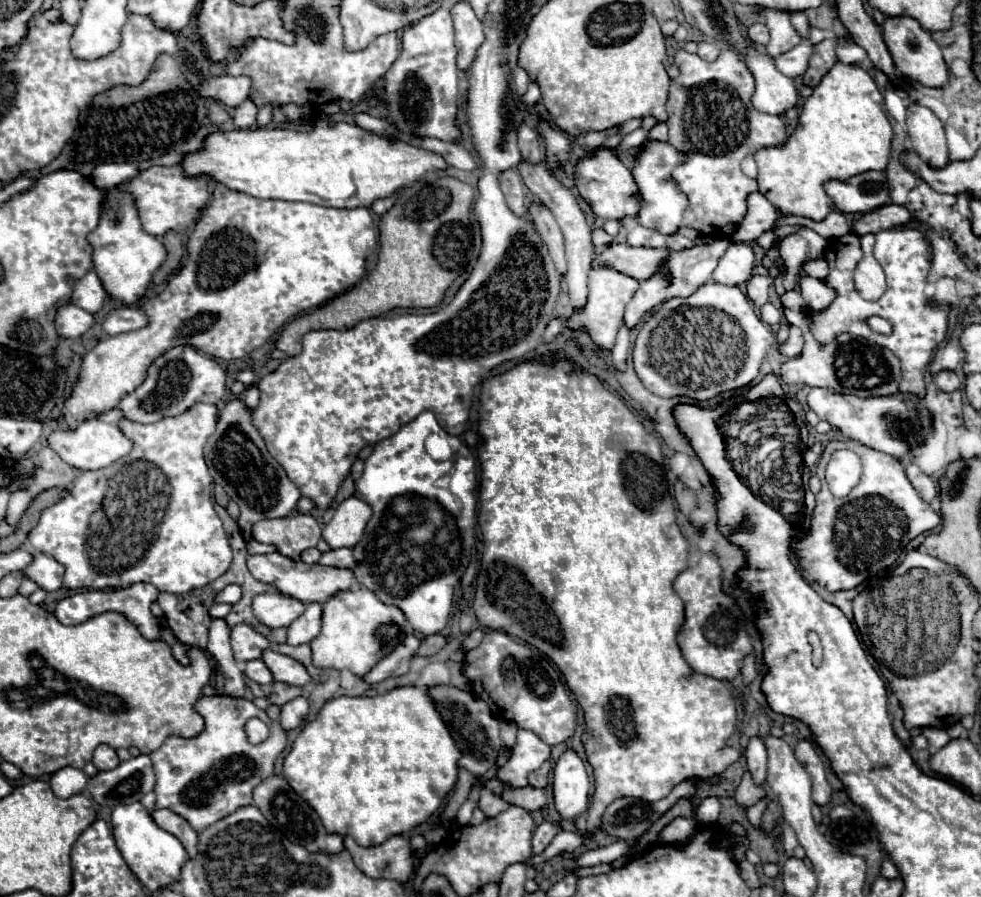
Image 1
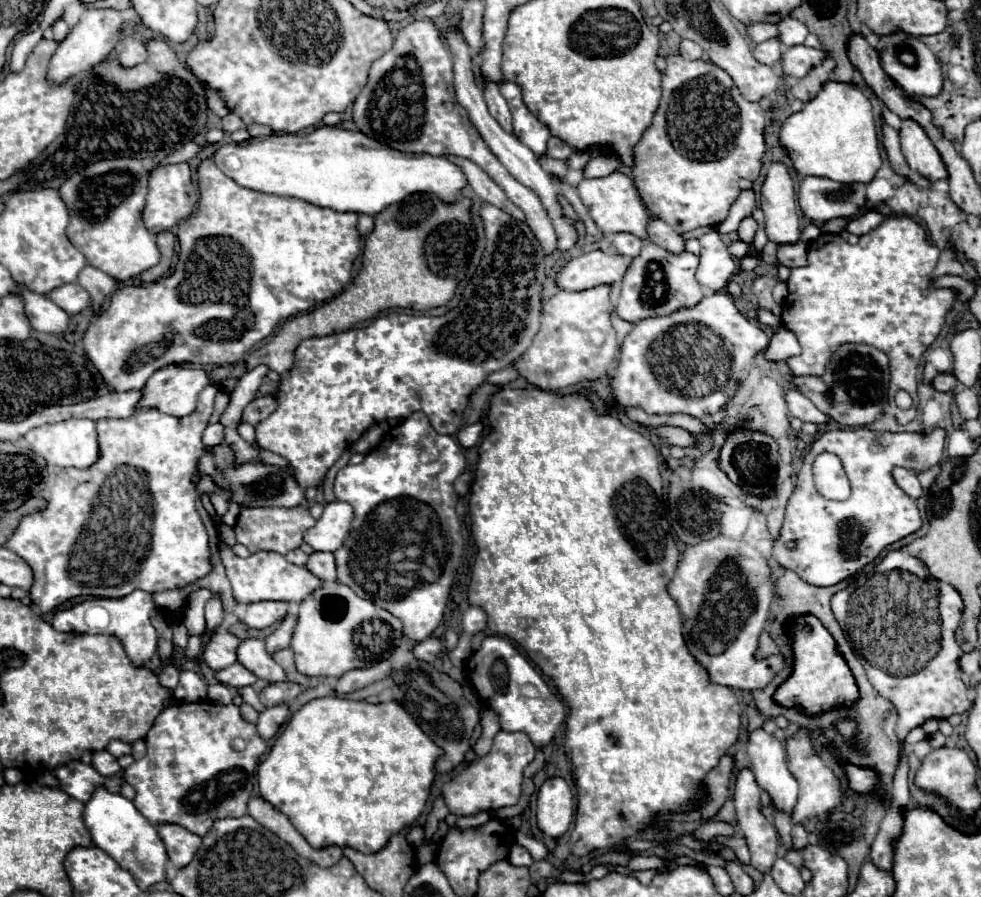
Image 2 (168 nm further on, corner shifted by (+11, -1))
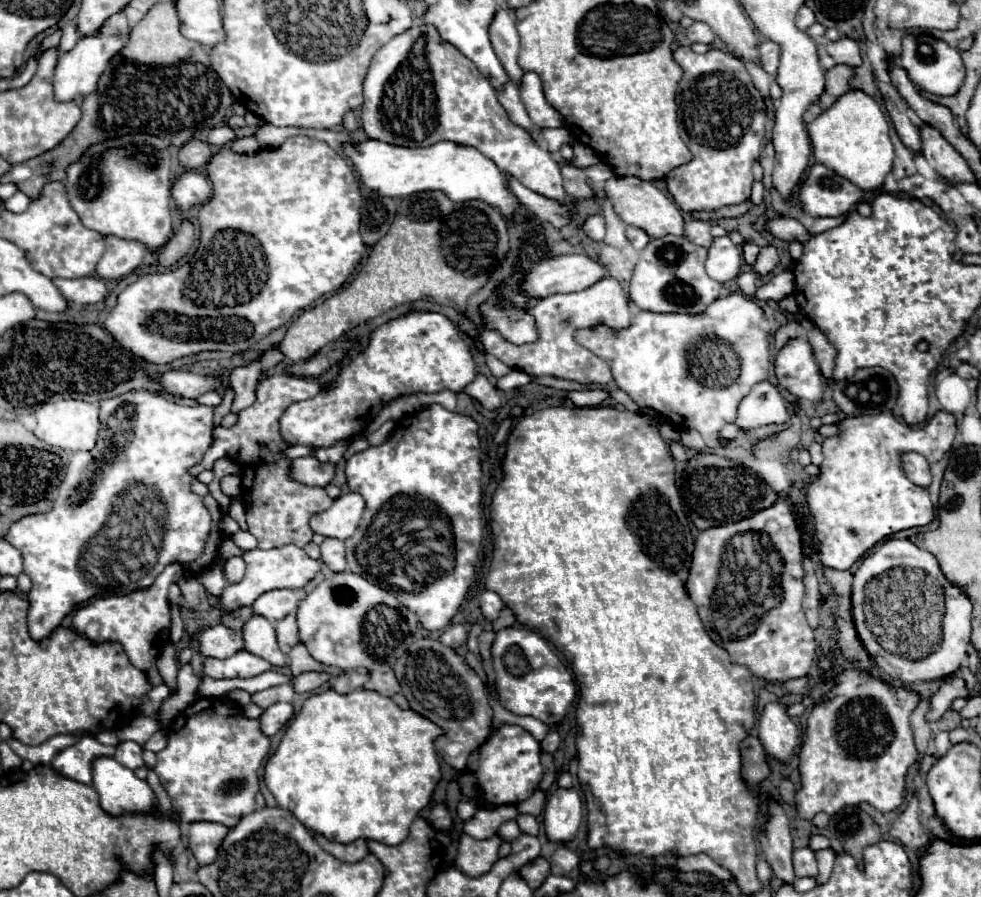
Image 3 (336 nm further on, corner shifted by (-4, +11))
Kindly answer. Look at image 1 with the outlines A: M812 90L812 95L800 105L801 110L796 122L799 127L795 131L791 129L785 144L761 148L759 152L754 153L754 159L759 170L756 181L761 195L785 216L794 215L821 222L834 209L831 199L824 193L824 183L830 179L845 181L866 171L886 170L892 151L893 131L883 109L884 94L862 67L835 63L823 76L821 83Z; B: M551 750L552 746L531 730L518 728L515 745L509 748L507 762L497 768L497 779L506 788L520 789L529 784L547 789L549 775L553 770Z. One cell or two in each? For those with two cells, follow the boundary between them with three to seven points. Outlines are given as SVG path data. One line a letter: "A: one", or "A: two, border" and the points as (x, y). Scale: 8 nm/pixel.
A: one
B: two, border (549, 760), (545, 760), (527, 777), (529, 783)

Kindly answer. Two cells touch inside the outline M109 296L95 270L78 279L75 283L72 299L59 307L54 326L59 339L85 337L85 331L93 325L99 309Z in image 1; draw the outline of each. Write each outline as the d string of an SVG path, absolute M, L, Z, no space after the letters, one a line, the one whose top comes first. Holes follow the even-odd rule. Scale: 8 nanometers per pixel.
M91 270L75 283L70 302L97 316L97 311L103 307L105 299L108 301L109 296L95 270Z
M69 302L57 309L54 326L59 339L85 337L85 331L93 325L94 314Z

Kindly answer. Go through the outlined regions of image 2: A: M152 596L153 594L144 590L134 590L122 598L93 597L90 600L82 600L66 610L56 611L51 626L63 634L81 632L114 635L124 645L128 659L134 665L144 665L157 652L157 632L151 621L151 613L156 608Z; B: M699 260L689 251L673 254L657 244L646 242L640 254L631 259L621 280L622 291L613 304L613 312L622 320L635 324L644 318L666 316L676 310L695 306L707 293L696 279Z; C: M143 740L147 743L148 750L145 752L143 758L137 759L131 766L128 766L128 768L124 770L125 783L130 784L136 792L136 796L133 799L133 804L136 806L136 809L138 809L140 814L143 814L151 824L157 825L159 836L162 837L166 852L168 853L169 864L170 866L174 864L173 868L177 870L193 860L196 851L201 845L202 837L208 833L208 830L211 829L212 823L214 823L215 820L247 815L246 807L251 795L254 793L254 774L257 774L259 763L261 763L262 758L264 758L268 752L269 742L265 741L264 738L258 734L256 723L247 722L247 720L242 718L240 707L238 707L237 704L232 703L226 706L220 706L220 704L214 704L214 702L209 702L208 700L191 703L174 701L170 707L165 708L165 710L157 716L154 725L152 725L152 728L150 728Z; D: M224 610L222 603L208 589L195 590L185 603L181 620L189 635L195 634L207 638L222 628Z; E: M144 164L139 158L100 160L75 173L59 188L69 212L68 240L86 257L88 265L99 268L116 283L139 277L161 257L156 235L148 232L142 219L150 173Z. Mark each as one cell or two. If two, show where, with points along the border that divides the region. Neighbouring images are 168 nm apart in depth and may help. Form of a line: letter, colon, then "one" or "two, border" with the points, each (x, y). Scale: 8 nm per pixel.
A: one
B: one
C: two, border (157, 825), (161, 822), (177, 823), (201, 837)
D: two, border (214, 596), (204, 605), (204, 636)
E: one

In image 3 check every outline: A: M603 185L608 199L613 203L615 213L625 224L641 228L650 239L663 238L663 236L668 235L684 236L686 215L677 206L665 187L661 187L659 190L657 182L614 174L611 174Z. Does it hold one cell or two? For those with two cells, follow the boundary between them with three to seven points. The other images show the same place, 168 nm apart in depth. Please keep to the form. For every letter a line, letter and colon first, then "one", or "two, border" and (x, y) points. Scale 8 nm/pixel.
A: one

